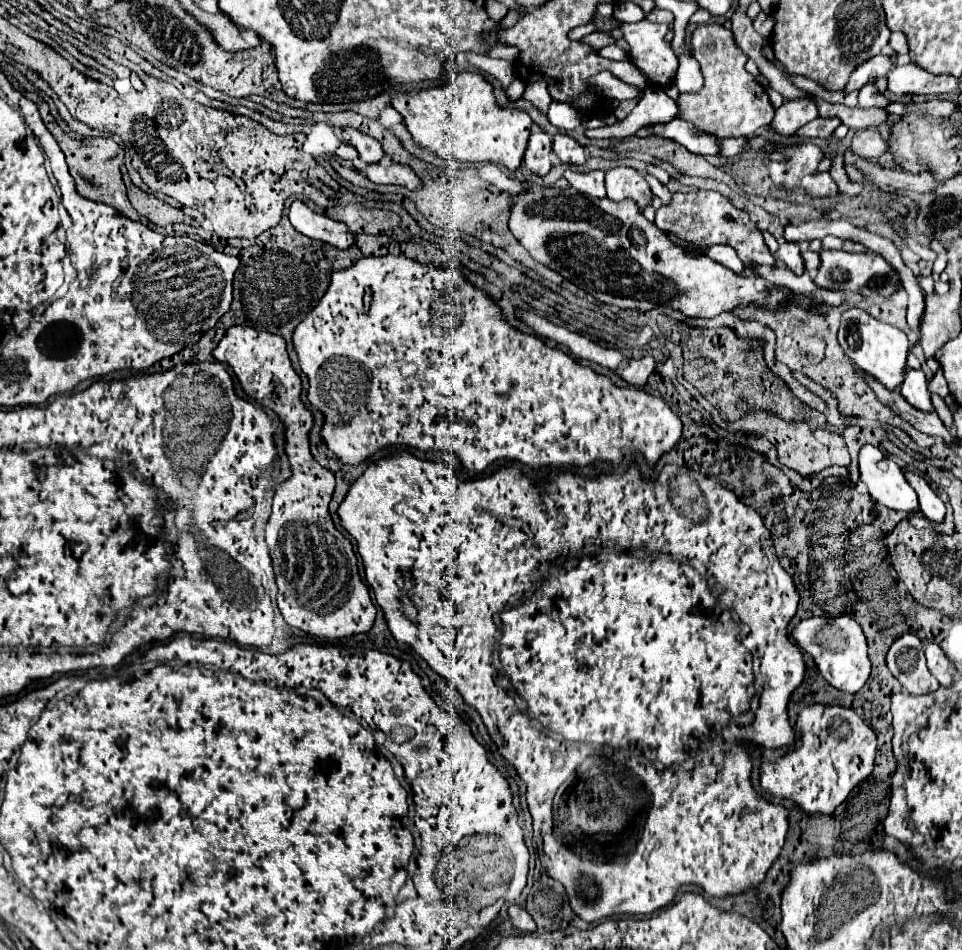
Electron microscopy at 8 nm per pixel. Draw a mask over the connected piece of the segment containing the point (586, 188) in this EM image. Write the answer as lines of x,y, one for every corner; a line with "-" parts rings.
601,169
595,171
587,171
587,173
579,173
579,171
565,171
565,179
569,181
569,185
581,193
593,195
593,197
605,197
605,187
603,187
603,177
605,173

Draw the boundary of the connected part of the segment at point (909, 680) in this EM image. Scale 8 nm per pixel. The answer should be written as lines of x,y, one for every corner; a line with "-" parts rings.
905,633
891,643
887,653
887,667
911,695
923,695
939,687
925,665
923,643
913,633

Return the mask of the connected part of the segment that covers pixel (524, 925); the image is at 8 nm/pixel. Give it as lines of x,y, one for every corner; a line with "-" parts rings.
519,905
509,907
509,919
519,931
527,931
527,933
535,931
535,921
531,921
531,915

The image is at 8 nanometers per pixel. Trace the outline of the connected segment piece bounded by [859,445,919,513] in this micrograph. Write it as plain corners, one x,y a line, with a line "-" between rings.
863,445
859,451
859,473
869,495
895,511
919,511
917,493
905,481
901,467
877,447

